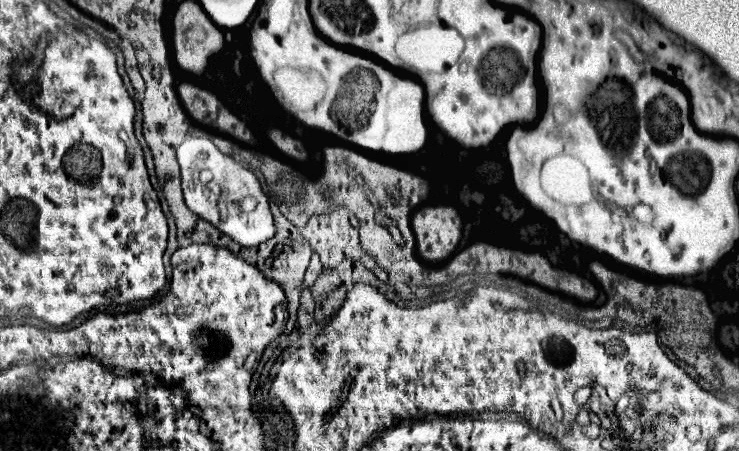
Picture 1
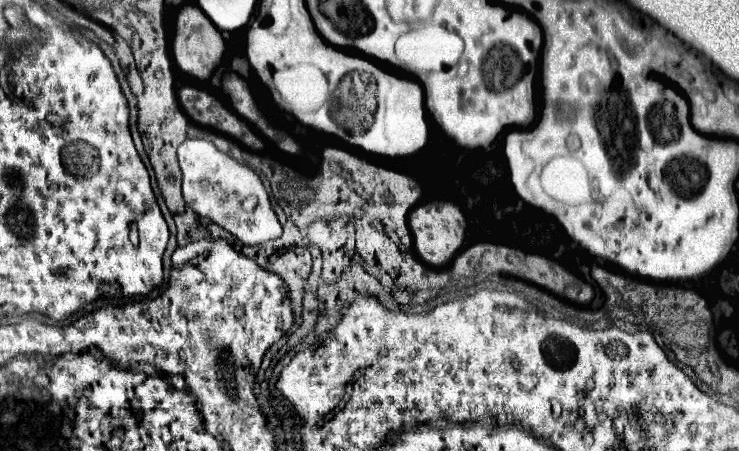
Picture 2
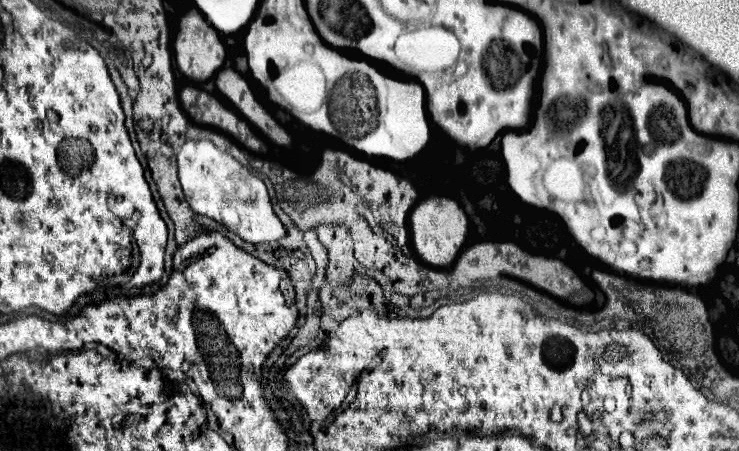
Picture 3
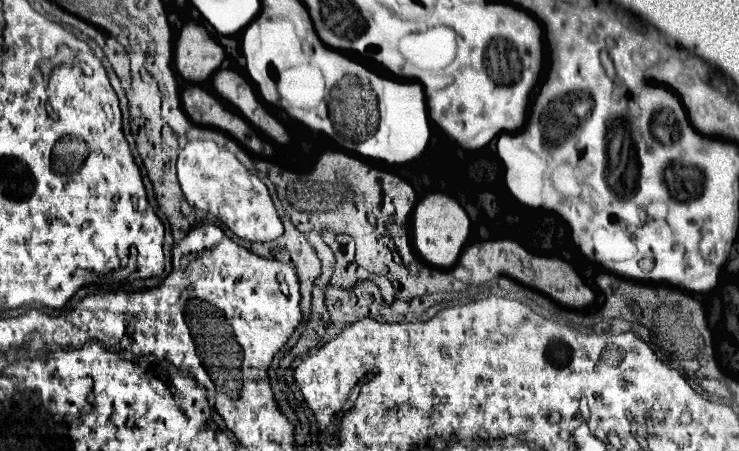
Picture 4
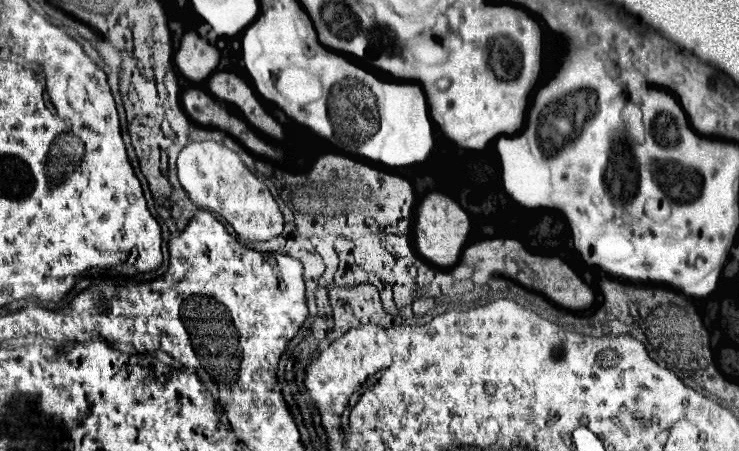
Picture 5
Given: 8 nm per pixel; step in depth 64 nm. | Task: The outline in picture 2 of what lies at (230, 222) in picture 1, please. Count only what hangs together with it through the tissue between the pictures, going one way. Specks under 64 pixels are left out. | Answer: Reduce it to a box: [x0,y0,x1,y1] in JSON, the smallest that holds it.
[178,138,282,246]

